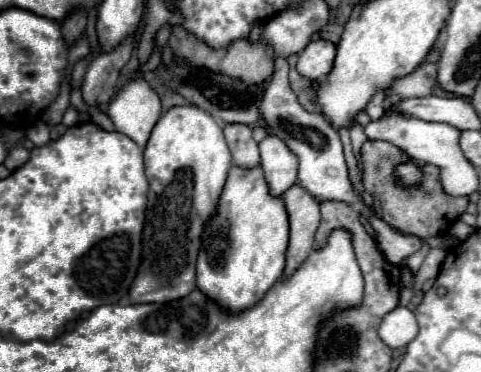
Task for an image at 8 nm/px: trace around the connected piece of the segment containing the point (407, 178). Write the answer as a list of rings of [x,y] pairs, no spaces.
[[[413,164],[395,166],[395,176],[401,184],[409,184],[409,186],[417,186],[421,182],[421,172]]]

